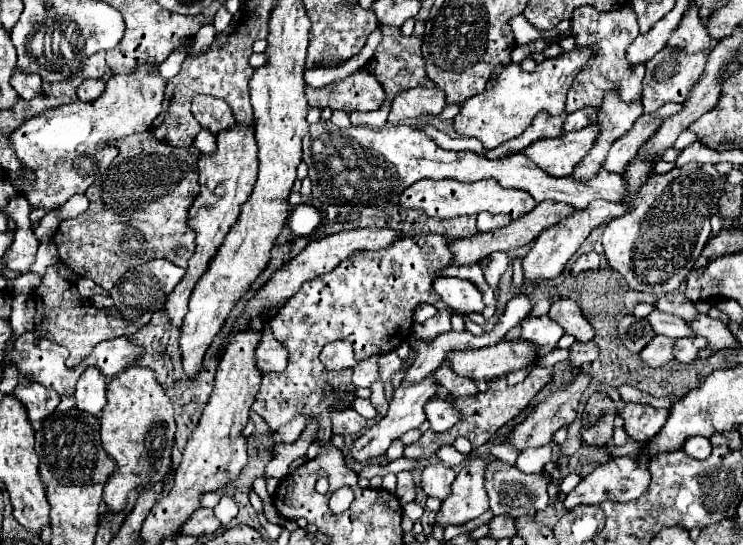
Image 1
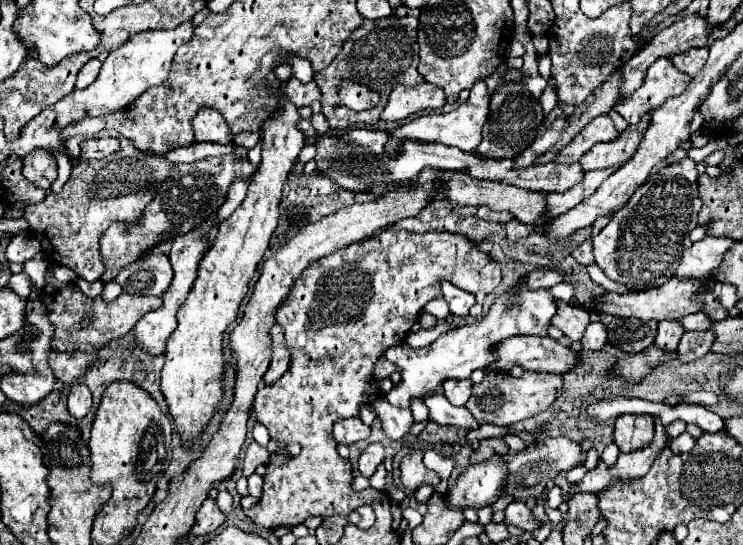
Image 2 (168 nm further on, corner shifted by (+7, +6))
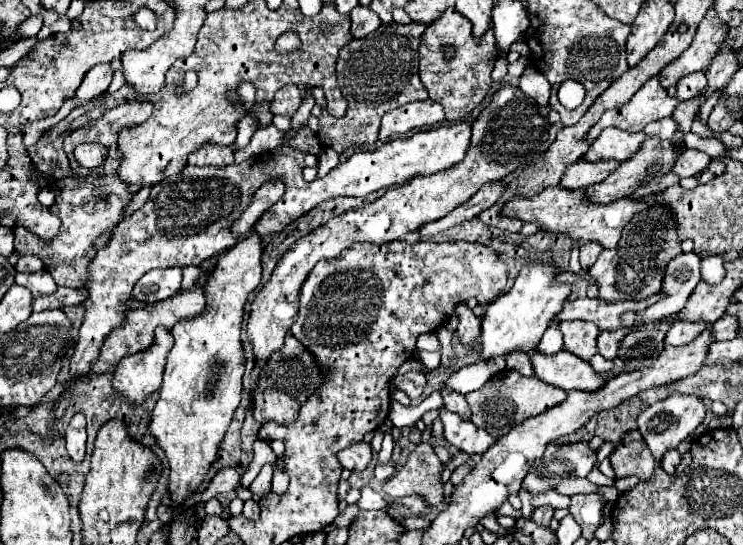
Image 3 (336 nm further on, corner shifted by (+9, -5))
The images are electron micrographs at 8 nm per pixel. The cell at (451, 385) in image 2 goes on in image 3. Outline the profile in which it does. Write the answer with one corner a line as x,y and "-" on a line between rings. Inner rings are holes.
443,389
443,403
445,403
445,407
449,411
457,413
459,417
471,419
471,409
469,409
469,405
467,405
467,401
465,401
465,397
461,393
457,393
453,389

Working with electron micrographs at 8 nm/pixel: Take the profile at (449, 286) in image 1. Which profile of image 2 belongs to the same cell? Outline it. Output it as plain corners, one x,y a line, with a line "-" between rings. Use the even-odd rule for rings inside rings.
447,280
441,282
441,292
443,292
443,298
447,300
453,316
463,316
463,318
469,316
469,308
475,304
475,296
471,292
465,292

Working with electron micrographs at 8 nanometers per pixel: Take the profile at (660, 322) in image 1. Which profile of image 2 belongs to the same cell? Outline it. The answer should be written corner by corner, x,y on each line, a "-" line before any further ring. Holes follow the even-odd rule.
703,312
683,316
683,318
679,318
679,324
681,324
687,332
689,332
689,330
709,330
709,328
711,328
711,320
709,320

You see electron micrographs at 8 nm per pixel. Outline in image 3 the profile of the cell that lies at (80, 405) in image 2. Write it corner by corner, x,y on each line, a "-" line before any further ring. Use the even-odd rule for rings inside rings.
77,413
69,427
67,427
67,453
75,463
81,463
85,457
85,443
87,443
87,433
85,433
85,417
81,413

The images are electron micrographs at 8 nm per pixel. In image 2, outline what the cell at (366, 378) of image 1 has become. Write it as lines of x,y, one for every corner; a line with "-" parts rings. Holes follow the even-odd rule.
379,358
377,362
375,362
375,370
373,370
373,376
379,380
379,378
385,378
385,376
391,376
391,372
395,372
397,368
391,364
391,362
387,362
385,358

